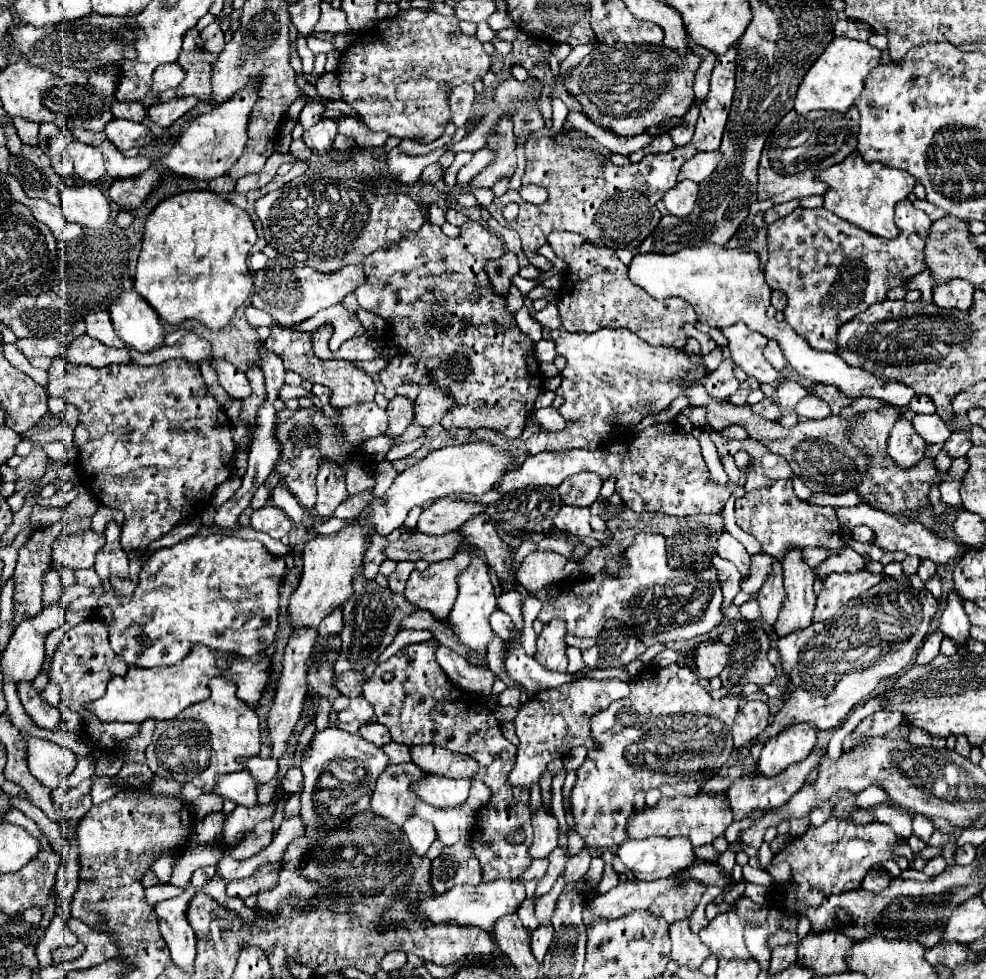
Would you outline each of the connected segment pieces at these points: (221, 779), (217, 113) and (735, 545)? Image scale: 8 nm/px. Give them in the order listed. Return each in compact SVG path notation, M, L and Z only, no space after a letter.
M248 770L232 772L232 774L220 774L216 776L216 788L214 794L222 798L230 798L238 806L252 808L258 804L258 794L256 794L256 780L252 780Z
M252 78L250 84L240 90L232 100L228 100L226 104L214 108L208 114L202 114L194 120L190 120L180 136L176 138L176 144L172 146L172 150L168 152L168 156L162 158L164 168L180 178L188 178L192 182L208 182L216 176L226 174L236 160L240 158L244 146L246 146L246 128L248 128L248 120L250 120L250 112L252 106L256 102L256 80Z
M724 532L720 538L718 538L718 548L716 548L718 556L720 558L728 558L742 576L748 576L750 572L750 554L746 552L746 548L734 540L728 532Z

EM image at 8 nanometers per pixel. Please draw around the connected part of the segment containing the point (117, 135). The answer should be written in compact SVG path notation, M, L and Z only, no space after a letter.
M110 120L110 124L104 128L104 134L122 152L130 148L148 146L154 140L154 134L148 126L142 126L140 122L132 120Z

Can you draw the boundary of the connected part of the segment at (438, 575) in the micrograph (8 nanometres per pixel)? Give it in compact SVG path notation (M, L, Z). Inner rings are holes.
M466 554L430 564L426 570L414 570L406 582L404 598L418 610L428 610L436 620L446 620L456 602L456 576L468 566Z

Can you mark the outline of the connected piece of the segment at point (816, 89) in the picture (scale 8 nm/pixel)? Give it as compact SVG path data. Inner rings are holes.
M834 38L820 60L816 60L816 64L812 64L812 68L806 72L794 98L794 110L798 114L808 114L812 110L848 112L848 108L864 90L864 76L868 76L868 72L878 66L880 54L882 52L878 48L872 48L868 42Z

